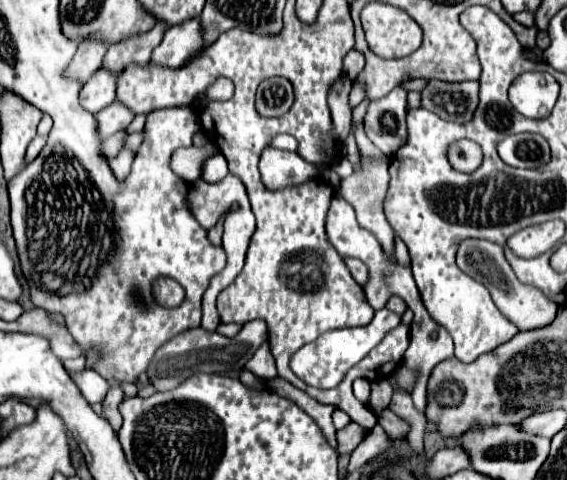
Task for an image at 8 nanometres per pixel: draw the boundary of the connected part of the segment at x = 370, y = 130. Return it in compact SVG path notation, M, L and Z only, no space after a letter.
M404 79L400 85L396 85L390 95L370 101L366 115L364 115L364 131L366 137L386 155L394 155L402 145L406 145L408 129L406 129L406 95L404 83L410 79Z

